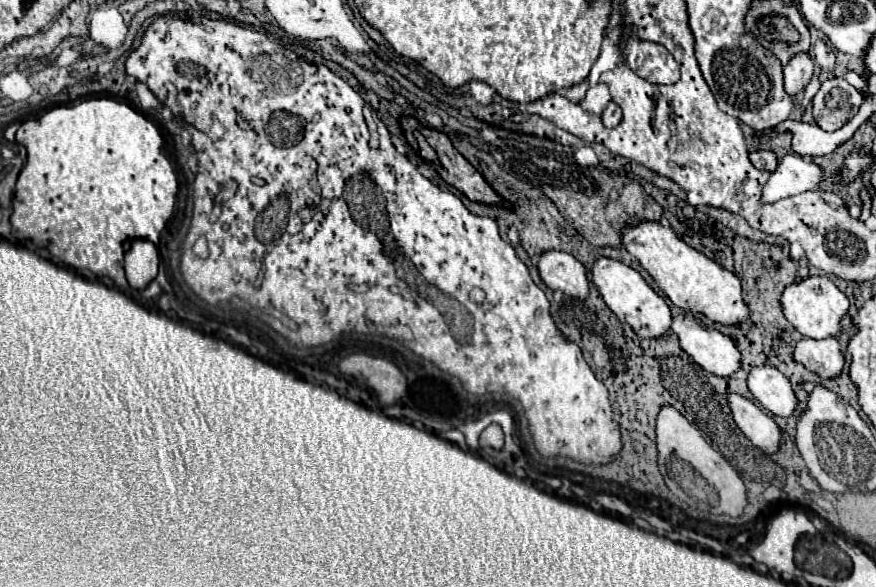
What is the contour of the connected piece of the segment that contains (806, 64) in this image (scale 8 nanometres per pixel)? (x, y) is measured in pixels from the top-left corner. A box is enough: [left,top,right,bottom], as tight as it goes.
[785,51,813,95]

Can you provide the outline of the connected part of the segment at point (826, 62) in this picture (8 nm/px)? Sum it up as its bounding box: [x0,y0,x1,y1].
[813,39,835,71]

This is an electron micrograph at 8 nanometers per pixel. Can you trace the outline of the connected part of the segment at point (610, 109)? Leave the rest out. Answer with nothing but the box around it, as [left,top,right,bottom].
[601,101,621,127]

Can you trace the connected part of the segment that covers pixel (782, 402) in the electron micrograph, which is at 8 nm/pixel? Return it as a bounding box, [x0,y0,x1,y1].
[747,365,797,417]

